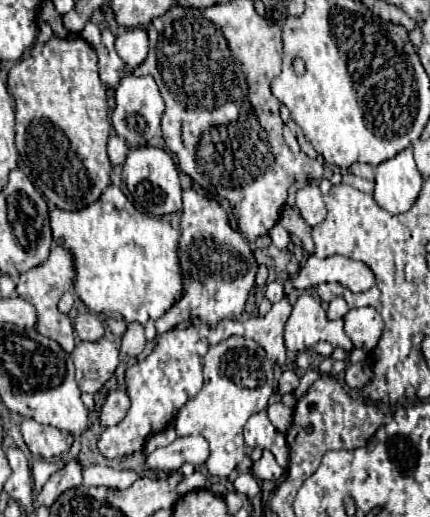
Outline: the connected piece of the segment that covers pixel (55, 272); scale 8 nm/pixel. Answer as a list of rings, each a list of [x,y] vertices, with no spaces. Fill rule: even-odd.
[[[52,245],[50,257],[48,257],[42,265],[38,265],[38,267],[34,267],[34,269],[22,273],[22,275],[20,275],[20,281],[18,281],[18,285],[16,285],[16,293],[18,293],[22,299],[26,299],[28,303],[32,303],[32,305],[36,307],[36,311],[38,311],[38,321],[36,321],[34,329],[36,329],[38,333],[42,333],[44,337],[50,337],[50,339],[58,341],[60,347],[62,347],[66,353],[72,353],[72,351],[74,351],[76,335],[74,335],[70,317],[58,311],[58,301],[60,301],[60,297],[62,297],[66,291],[72,289],[72,283],[74,283],[74,263],[72,263],[70,251],[58,249],[58,245]]]

